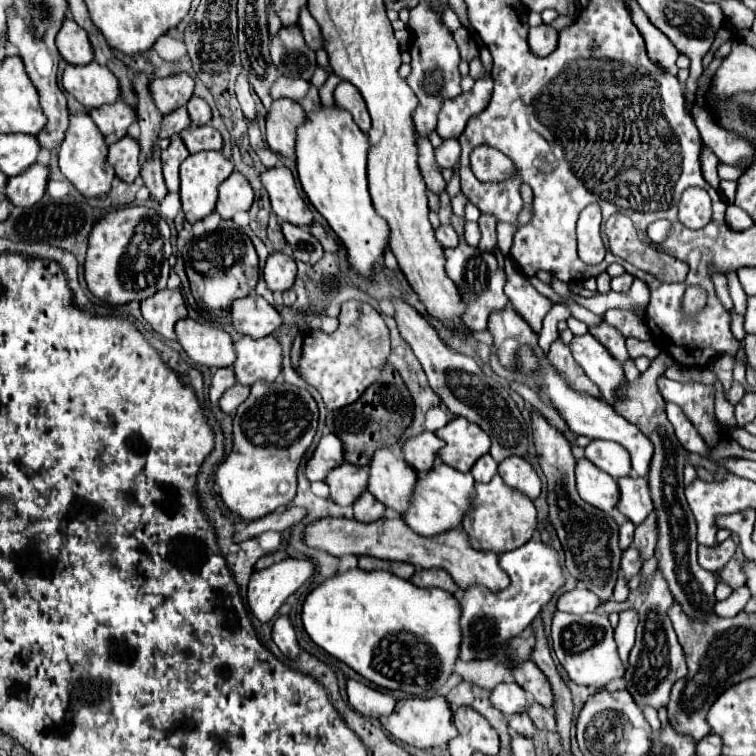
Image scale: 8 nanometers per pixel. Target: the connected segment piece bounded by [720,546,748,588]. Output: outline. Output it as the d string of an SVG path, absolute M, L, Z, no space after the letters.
M740 546L736 550L736 554L732 556L732 560L720 570L720 576L726 584L730 584L732 588L738 588L746 582L746 574L744 574L744 564L748 562L748 558L742 554Z

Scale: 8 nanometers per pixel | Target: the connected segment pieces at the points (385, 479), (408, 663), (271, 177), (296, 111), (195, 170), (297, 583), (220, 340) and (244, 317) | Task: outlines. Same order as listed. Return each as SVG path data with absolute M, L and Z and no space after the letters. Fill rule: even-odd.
M390 448L376 452L370 464L370 484L368 492L380 500L384 506L404 514L410 504L418 484L418 474L406 460Z
M352 568L336 574L308 594L302 606L302 622L308 636L330 656L348 664L366 680L386 690L402 690L414 696L436 694L452 674L452 666L460 652L460 604L440 588L416 588L410 580L400 580L392 572L364 572Z
M286 166L270 168L262 174L262 184L270 196L272 210L286 222L294 226L310 226L314 216L304 198L300 196L294 176Z
M278 98L266 114L266 140L268 146L288 158L296 158L296 126L302 124L306 112L302 106L290 98Z
M200 152L190 154L182 166L180 166L180 198L182 198L182 210L186 214L186 220L190 224L206 218L216 208L218 198L218 186L232 174L234 164L226 160L220 152Z
M286 558L270 568L256 570L248 584L248 606L260 622L274 618L284 600L294 594L310 576L314 564L308 558Z
M192 318L176 322L178 342L194 364L226 368L234 364L234 344L228 332L200 324Z
M256 292L232 304L232 322L240 334L248 334L252 338L264 338L282 326L278 310Z

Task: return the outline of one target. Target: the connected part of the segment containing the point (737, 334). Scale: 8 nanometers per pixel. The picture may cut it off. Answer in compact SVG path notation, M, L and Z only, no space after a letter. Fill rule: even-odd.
M732 312L732 322L730 322L730 330L732 330L732 334L734 334L734 338L736 340L744 340L744 336L746 336L746 332L744 332L744 326L742 326L742 316L740 314L734 314Z

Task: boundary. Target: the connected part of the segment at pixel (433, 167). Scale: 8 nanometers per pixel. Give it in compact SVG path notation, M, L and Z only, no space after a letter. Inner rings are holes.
M414 132L414 136L416 136L416 142L418 142L418 168L422 172L422 178L424 178L426 186L434 194L438 194L440 190L446 188L446 182L444 182L444 178L440 174L438 162L434 160L434 148L432 148L428 138L420 136L418 132Z

